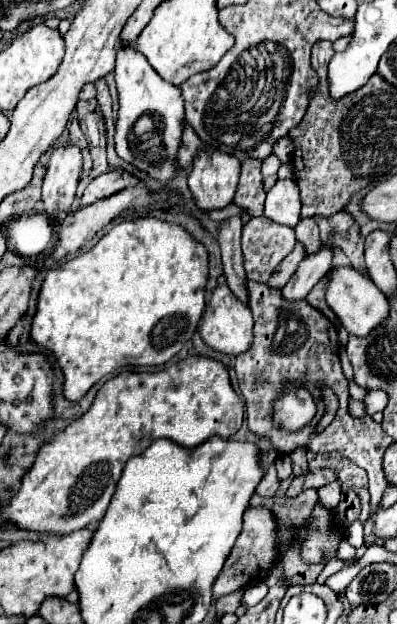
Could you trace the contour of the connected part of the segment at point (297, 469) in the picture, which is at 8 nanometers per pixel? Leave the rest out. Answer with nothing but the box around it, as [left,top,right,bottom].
[289,446,307,476]

